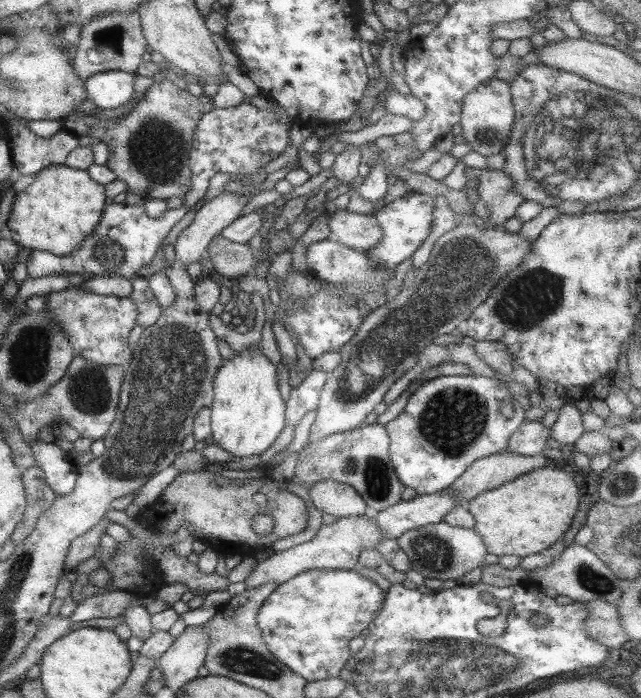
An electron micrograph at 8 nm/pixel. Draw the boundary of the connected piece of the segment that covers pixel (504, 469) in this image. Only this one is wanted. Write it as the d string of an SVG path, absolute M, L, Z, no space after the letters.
M503 450L475 460L447 489L455 490L455 498L459 502L467 503L483 490L491 490L531 470L545 468L550 464L549 458L542 454L519 456Z

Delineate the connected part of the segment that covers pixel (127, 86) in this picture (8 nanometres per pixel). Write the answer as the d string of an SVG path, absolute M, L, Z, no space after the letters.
M121 70L92 74L84 80L87 99L101 109L123 106L134 92L135 76Z

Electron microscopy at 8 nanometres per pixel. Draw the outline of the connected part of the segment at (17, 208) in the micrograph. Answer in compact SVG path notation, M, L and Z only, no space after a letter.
M64 164L49 165L39 170L27 188L23 192L15 194L15 202L11 206L11 212L9 212L7 219L7 228L10 231L9 238L18 246L31 250L47 251L55 256L65 256L71 253L99 223L103 207L109 201L104 195L104 187L93 181L87 175L87 171L77 170Z

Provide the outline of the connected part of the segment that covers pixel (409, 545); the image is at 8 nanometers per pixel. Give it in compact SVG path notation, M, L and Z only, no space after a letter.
M442 520L438 523L424 524L417 529L409 530L401 534L396 539L400 550L403 550L409 562L411 562L411 570L415 570L423 576L423 578L437 578L437 580L455 580L459 576L463 576L477 567L483 567L483 560L487 552L484 548L484 542L481 537L472 529L465 529L455 526L448 526Z

